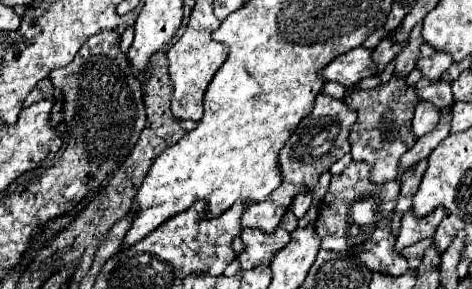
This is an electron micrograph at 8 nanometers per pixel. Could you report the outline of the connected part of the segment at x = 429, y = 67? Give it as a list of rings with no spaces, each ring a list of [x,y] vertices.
[[[429,43],[421,45],[421,55],[417,61],[417,67],[423,71],[423,77],[431,79],[431,81],[439,81],[441,75],[451,67],[453,59],[449,59],[449,55],[445,55],[445,51],[433,51],[433,47],[429,47]]]

